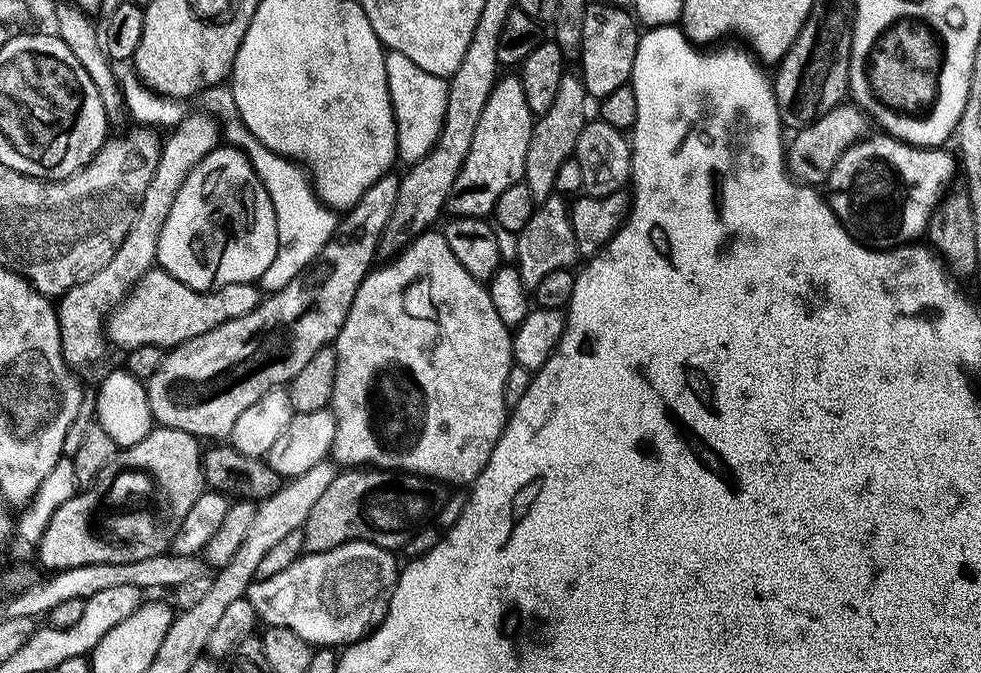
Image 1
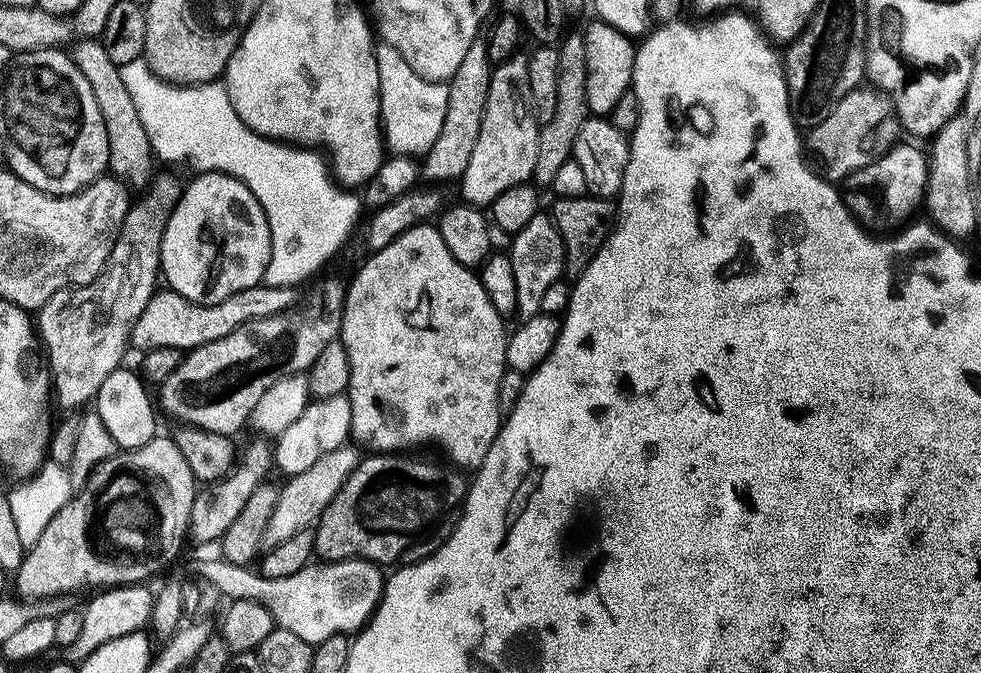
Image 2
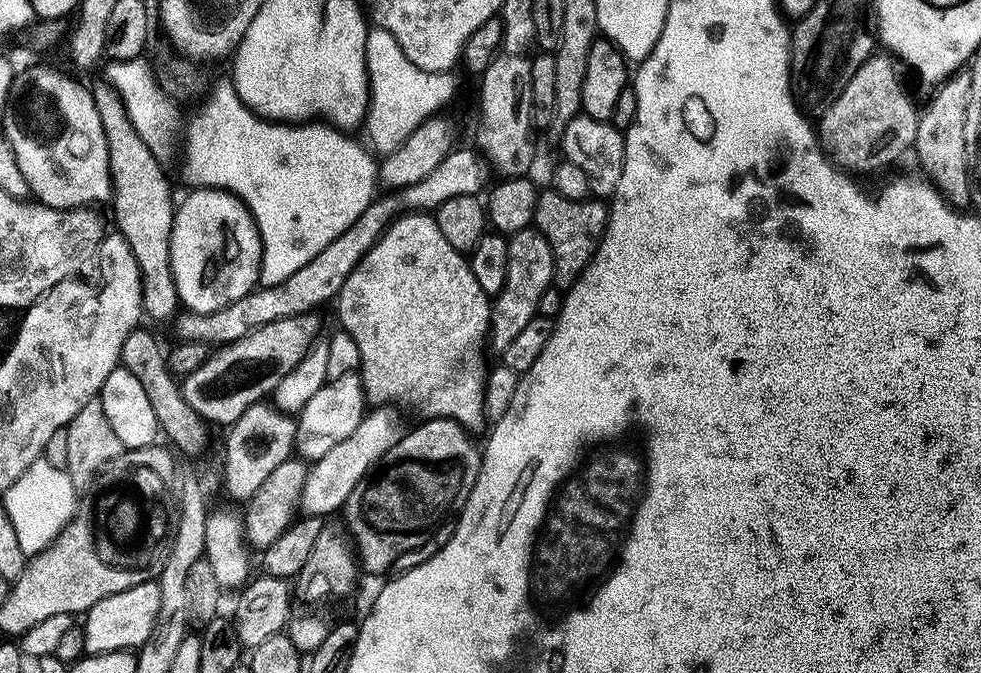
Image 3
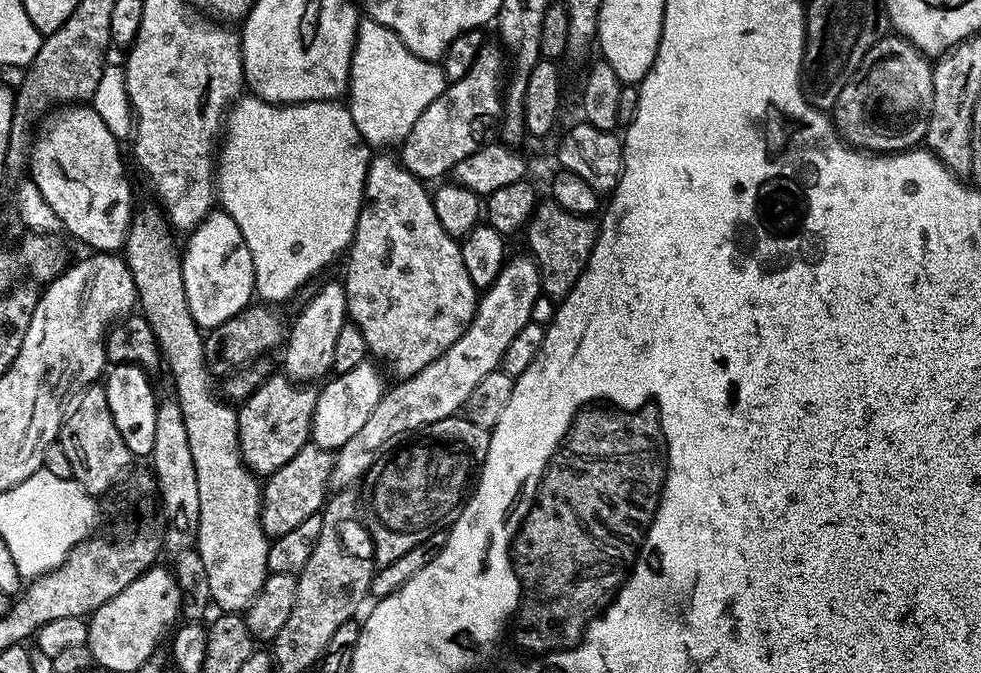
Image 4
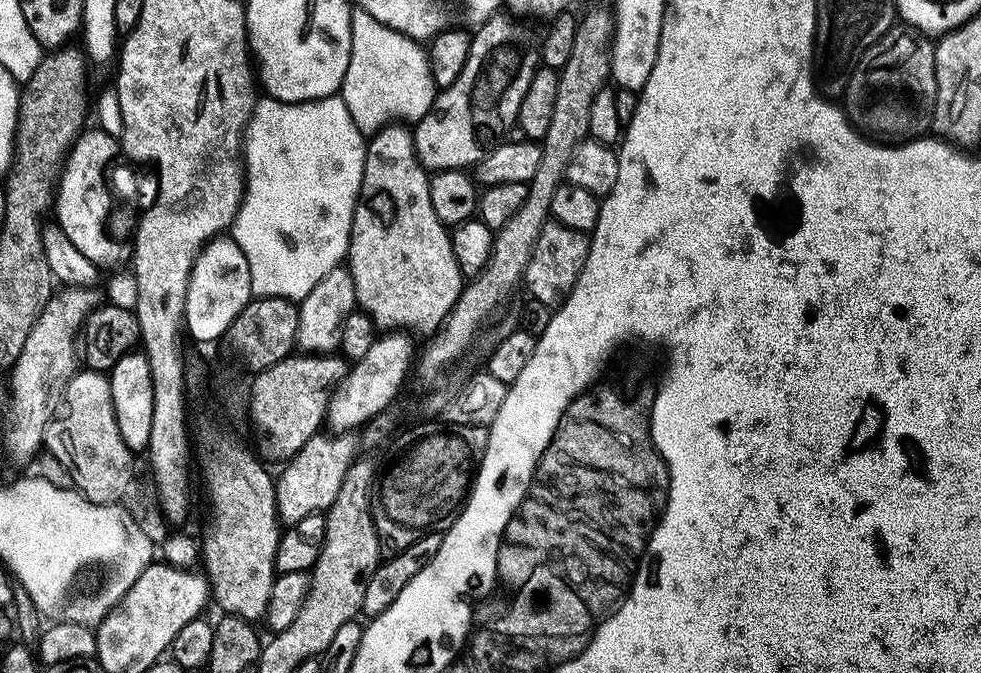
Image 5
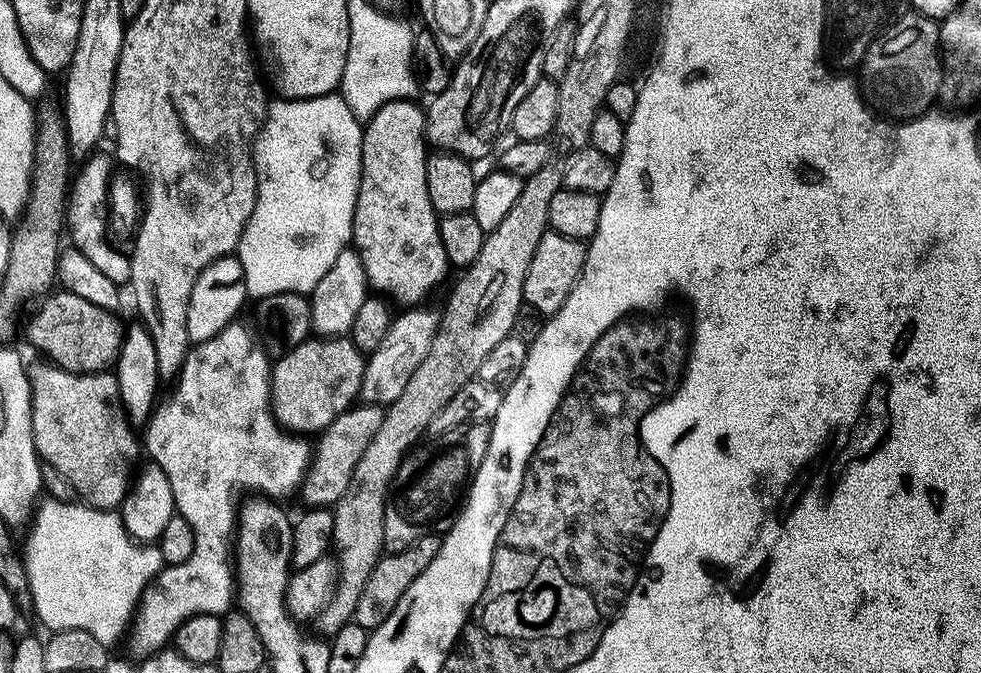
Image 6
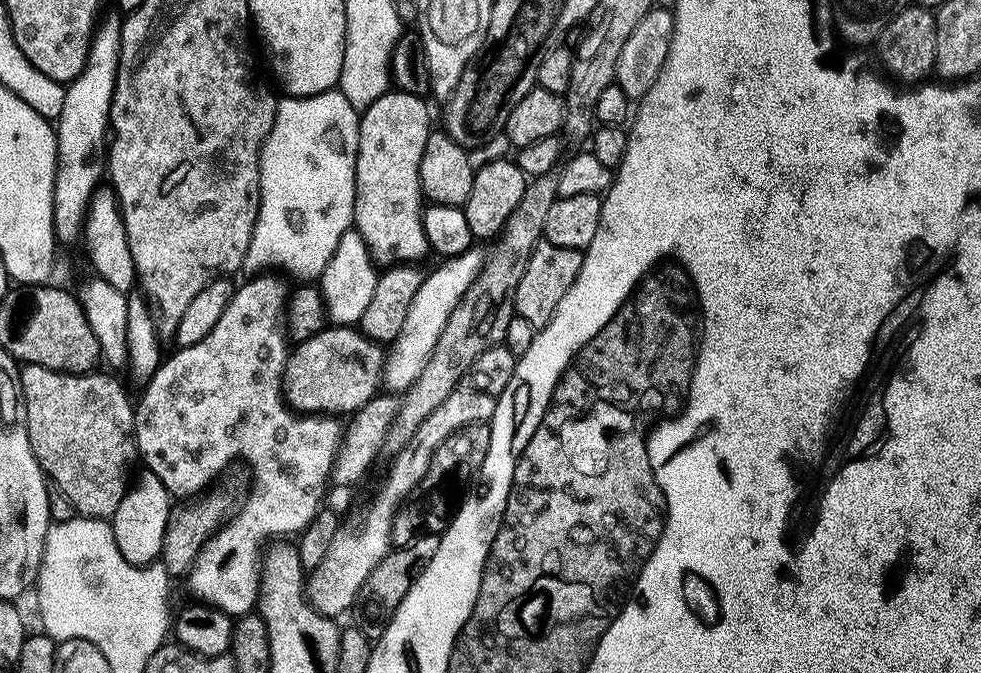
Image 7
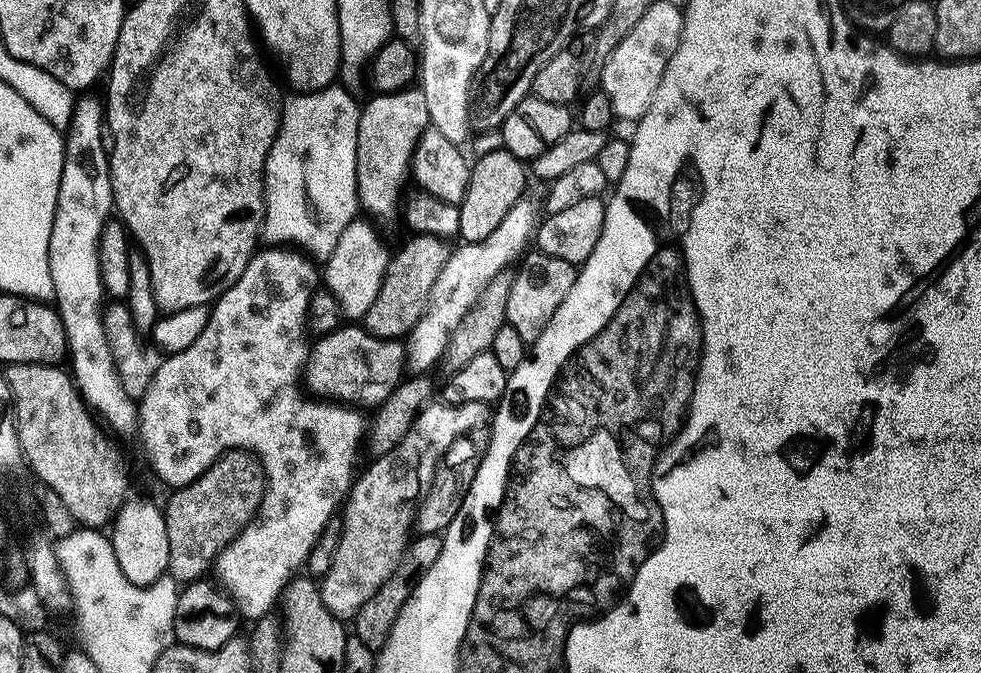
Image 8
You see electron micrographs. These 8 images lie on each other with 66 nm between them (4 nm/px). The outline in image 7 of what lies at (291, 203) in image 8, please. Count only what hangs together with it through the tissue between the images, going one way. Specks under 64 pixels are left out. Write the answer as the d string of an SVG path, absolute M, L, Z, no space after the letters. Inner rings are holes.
M333 90L317 96L305 96L303 98L284 98L276 105L276 121L270 138L264 143L264 149L260 155L260 213L258 214L258 226L254 230L253 241L250 242L248 256L245 258L244 268L252 271L252 274L264 274L269 270L285 274L289 272L296 282L316 282L323 276L326 266L330 266L330 258L338 250L338 242L347 232L353 231L356 218L356 163L358 162L358 142L360 141L361 113L344 97L343 92Z

